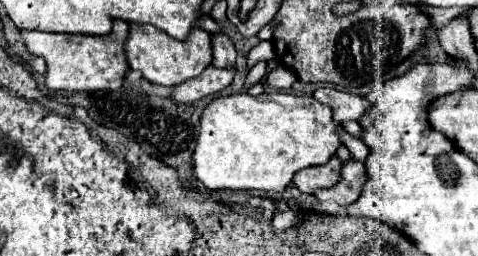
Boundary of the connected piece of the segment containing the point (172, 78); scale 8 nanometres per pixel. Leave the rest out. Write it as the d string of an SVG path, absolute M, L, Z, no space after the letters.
M130 24L130 38L126 42L126 56L132 70L138 70L150 84L178 86L190 78L202 74L212 62L212 36L202 28L190 34L190 42L178 42L154 26Z

